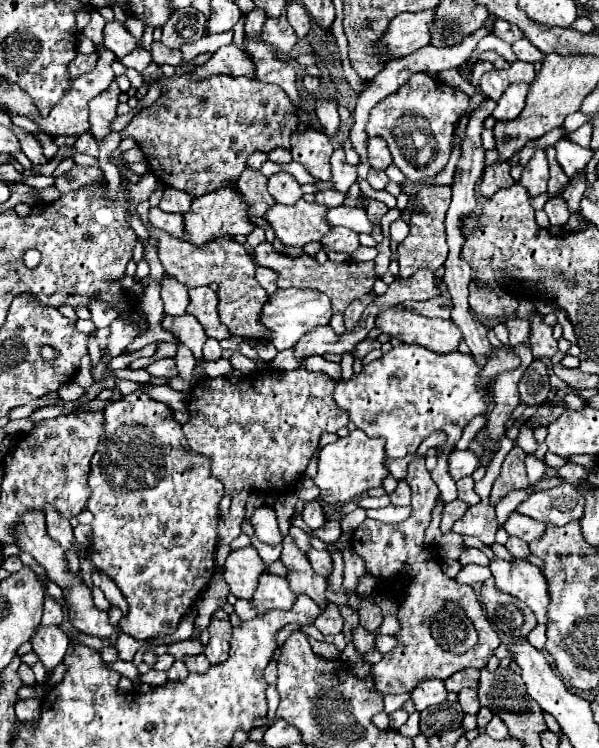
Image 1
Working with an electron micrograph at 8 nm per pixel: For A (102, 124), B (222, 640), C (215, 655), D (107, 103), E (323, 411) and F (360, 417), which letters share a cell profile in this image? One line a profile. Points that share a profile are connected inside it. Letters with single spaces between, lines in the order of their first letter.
A D
B C
E
F

